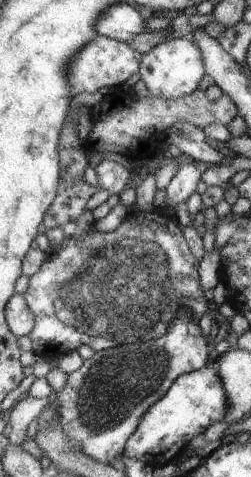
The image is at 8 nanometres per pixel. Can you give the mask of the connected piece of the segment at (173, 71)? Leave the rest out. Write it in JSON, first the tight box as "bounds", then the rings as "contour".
{"bounds":[140,37,207,99],"contour":[[[188,37],[164,40],[156,44],[147,54],[143,54],[140,77],[148,91],[160,99],[178,99],[190,95],[198,89],[200,79],[207,73],[203,52]]]}

